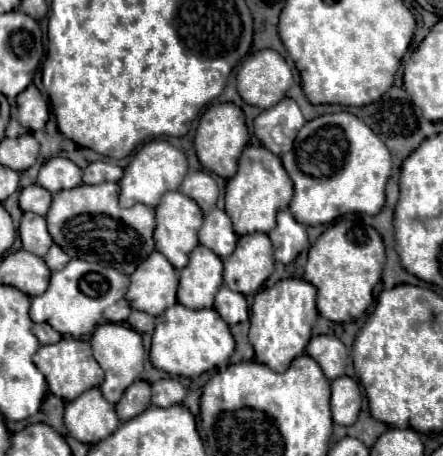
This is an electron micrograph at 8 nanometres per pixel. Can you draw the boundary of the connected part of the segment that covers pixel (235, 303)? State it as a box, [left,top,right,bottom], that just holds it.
[214,285,248,325]

